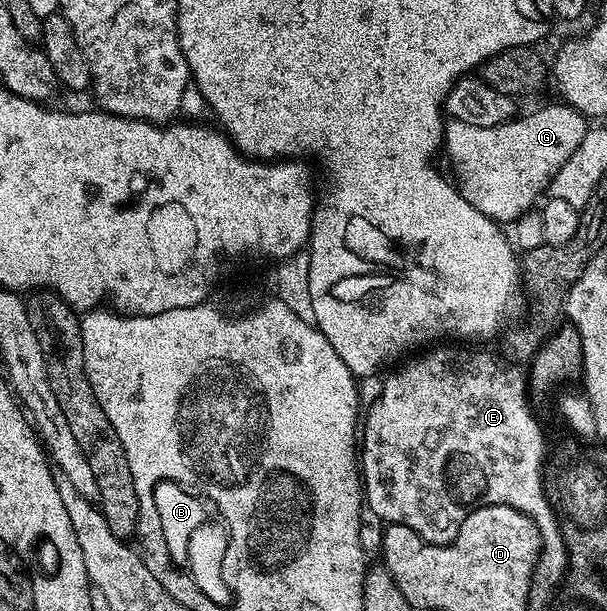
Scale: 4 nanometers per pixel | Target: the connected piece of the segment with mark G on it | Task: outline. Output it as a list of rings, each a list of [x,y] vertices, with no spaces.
[[[565,103],[557,104],[542,107],[522,118],[515,118],[511,123],[494,128],[474,127],[454,118],[445,122],[443,152],[447,153],[456,173],[459,193],[476,211],[498,224],[507,225],[529,212],[549,190],[556,172],[572,157],[572,152],[580,147],[581,140],[590,128],[585,114]]]

